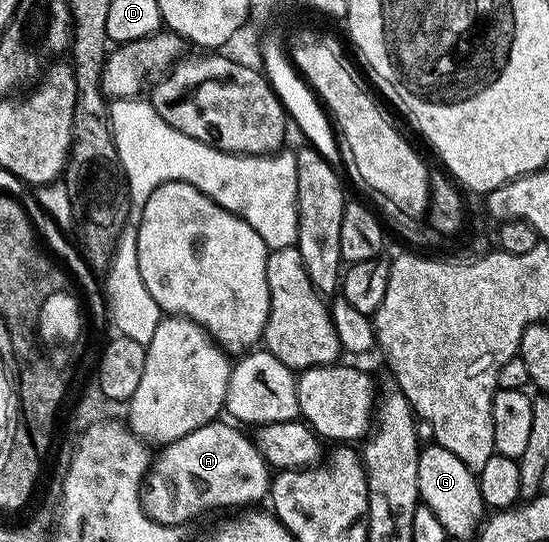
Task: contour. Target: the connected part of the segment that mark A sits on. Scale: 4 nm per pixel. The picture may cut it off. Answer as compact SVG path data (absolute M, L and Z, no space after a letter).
M217 419L206 423L202 427L198 427L194 431L190 431L190 435L182 435L182 439L177 441L169 441L167 445L159 450L160 454L155 454L154 460L148 466L148 474L144 476L144 483L140 490L140 500L144 502L144 509L150 517L163 525L179 525L183 526L184 521L188 521L191 517L196 517L199 513L204 513L207 509L224 509L227 505L240 505L236 507L252 507L260 500L267 498L270 493L270 467L266 463L266 459L262 457L258 451L255 440L251 436L248 437L243 433L243 428L237 427L235 424L229 423L224 419Z

